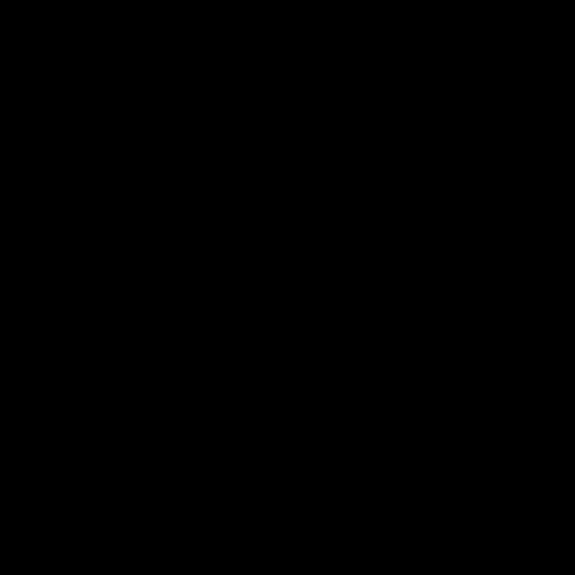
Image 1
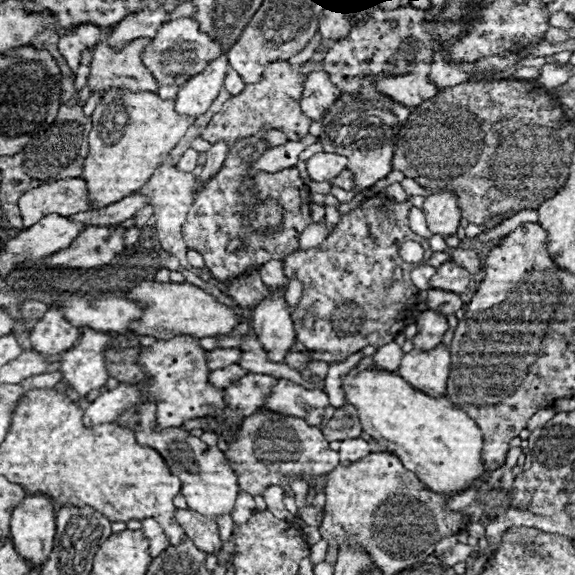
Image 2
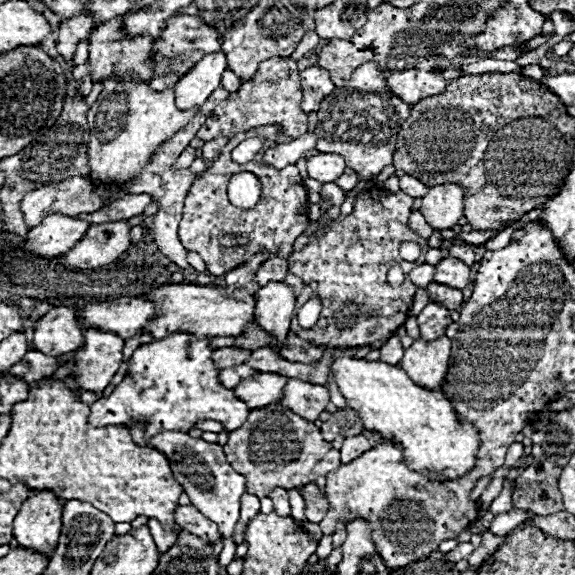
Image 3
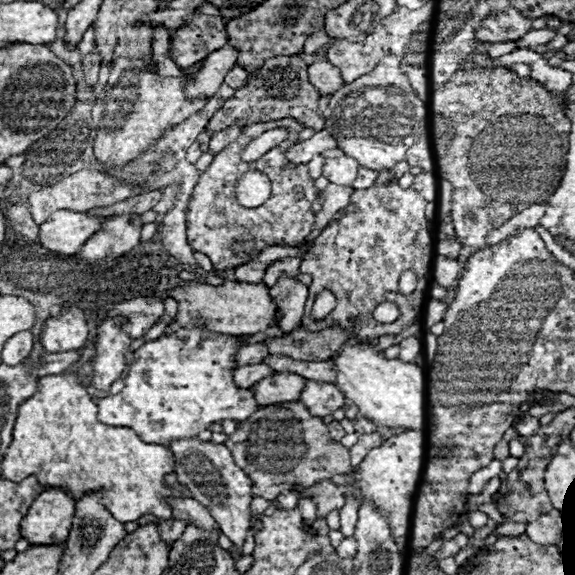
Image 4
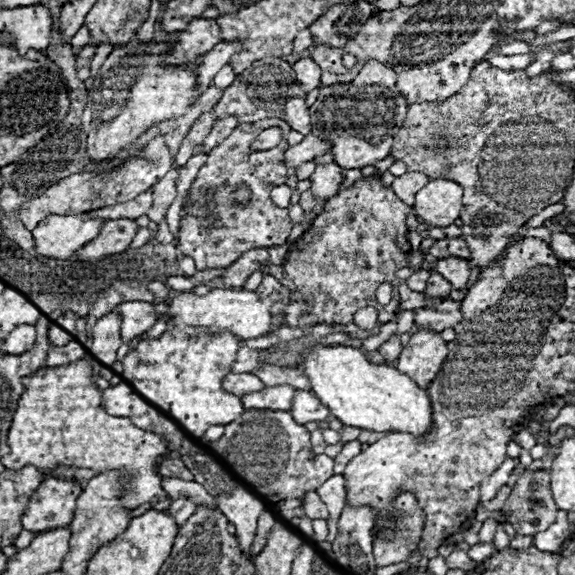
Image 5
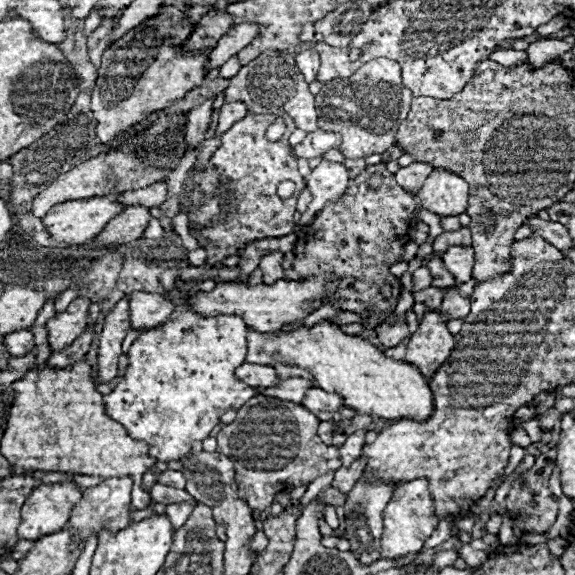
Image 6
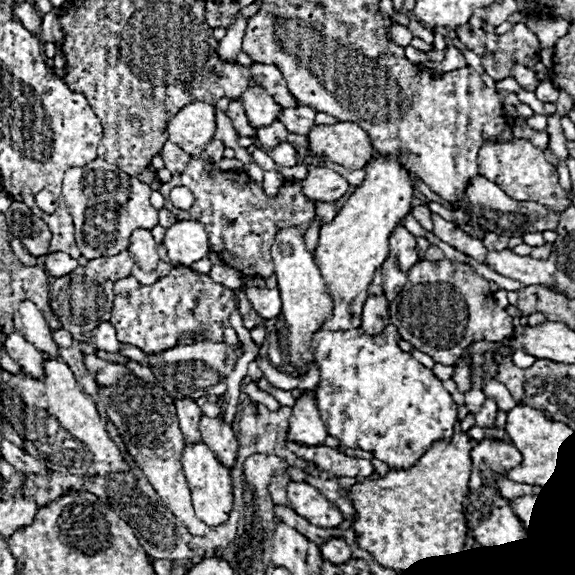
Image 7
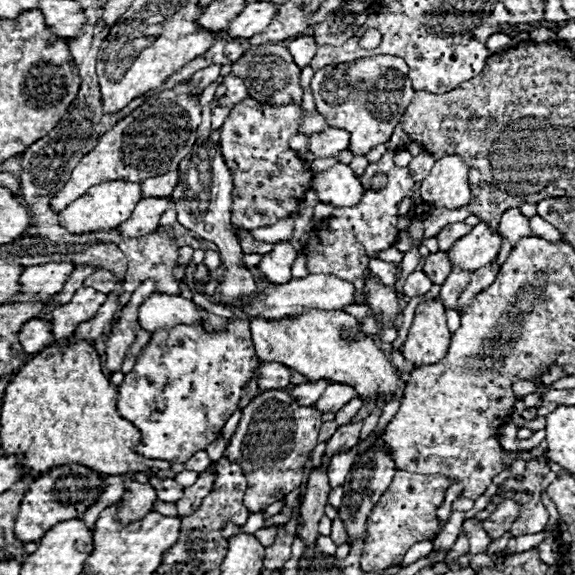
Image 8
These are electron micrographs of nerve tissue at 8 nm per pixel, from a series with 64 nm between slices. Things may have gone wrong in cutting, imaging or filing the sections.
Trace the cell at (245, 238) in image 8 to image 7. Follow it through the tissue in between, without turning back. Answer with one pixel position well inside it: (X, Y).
(251, 319)

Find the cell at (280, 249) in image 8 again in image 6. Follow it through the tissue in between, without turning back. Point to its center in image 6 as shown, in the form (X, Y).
(271, 268)

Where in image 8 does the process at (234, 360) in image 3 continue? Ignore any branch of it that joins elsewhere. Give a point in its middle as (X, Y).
(322, 344)

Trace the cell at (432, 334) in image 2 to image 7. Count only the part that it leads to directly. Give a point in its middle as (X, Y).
(302, 119)

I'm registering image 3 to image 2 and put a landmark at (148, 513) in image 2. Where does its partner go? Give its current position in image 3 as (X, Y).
(151, 515)

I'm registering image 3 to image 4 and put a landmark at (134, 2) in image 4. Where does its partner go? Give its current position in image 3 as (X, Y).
(129, 2)

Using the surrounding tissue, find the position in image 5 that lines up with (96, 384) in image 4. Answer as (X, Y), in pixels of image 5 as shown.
(97, 377)

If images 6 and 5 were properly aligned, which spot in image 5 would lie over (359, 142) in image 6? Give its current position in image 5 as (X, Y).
(355, 146)

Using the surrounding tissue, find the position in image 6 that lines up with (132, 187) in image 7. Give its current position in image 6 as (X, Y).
(384, 130)

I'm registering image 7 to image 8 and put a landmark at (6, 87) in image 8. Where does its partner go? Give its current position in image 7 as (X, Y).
(84, 564)

